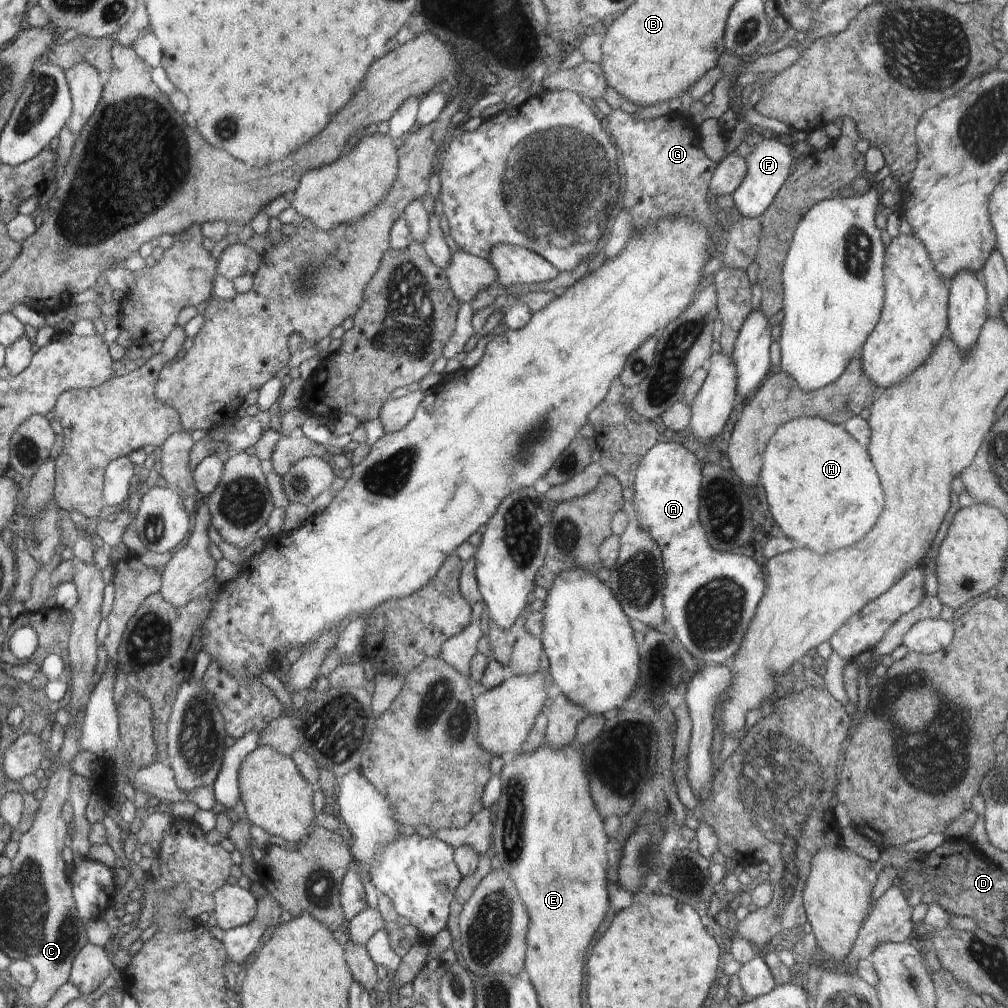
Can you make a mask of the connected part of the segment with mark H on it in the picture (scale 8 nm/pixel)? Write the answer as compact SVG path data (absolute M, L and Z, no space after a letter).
M818 417L782 424L763 452L762 484L782 532L818 554L850 546L874 526L884 510L876 468L857 440L843 427Z

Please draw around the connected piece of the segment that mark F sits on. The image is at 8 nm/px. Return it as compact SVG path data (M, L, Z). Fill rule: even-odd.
M757 136L751 141L751 152L745 161L747 164L746 176L730 197L733 199L733 206L742 216L754 219L762 215L773 203L780 187L789 177L790 168L794 165L795 160L790 157L788 148L778 139L778 136L766 139Z

